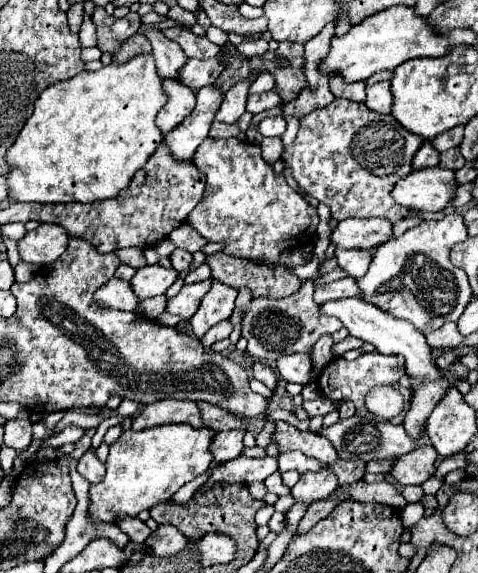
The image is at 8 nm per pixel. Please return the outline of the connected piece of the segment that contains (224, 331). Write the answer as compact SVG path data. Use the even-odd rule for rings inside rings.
M230 320L218 322L216 326L212 326L212 328L206 332L206 336L204 336L204 340L202 340L204 348L208 350L208 348L210 348L214 342L228 338L228 336L230 336L230 332L232 332L232 324L230 324Z

